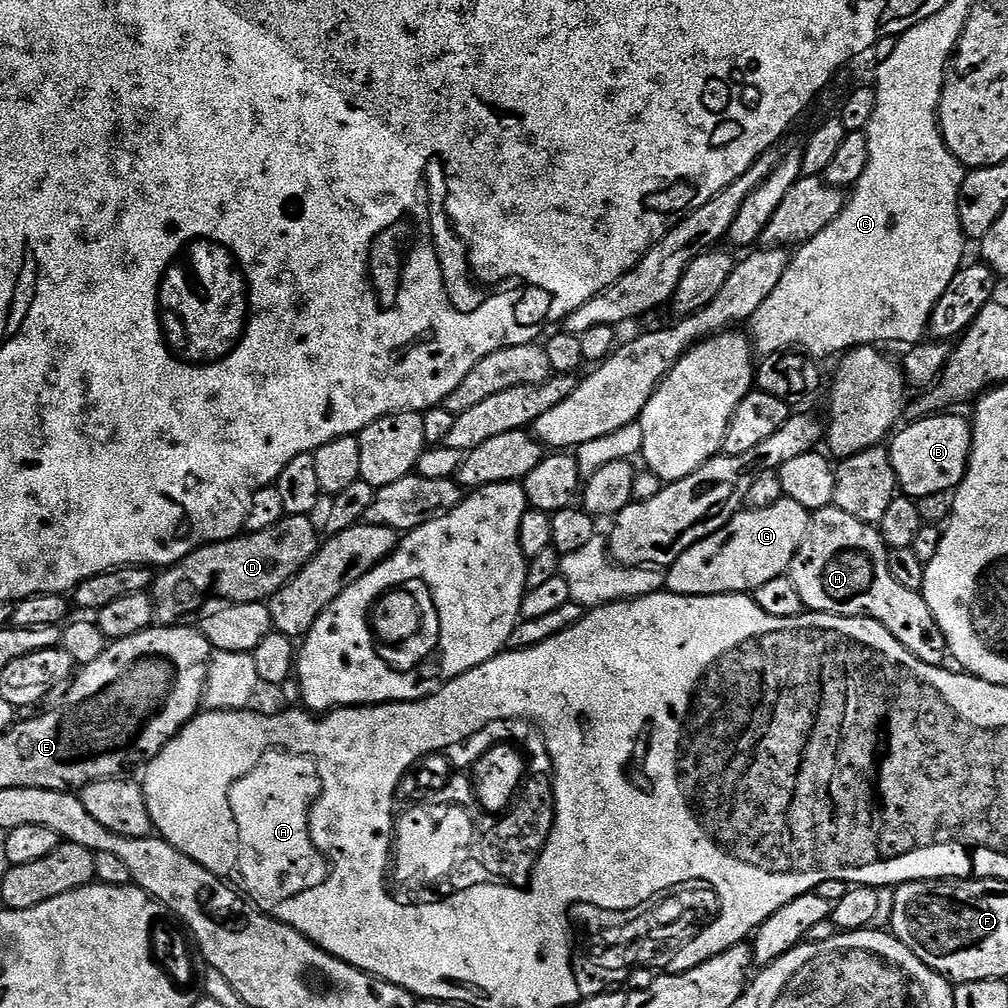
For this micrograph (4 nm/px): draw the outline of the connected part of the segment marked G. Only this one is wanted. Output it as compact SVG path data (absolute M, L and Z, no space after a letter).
M790 499L774 502L766 510L745 507L714 534L690 546L666 569L666 588L676 596L731 596L752 594L770 578L785 575L802 538L806 538L809 509Z

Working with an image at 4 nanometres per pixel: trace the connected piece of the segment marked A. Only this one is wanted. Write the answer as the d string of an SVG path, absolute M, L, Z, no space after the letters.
M269 749L228 790L236 833L237 885L253 903L275 907L290 897L316 889L328 876L329 863L309 834L309 814L320 791L312 757Z

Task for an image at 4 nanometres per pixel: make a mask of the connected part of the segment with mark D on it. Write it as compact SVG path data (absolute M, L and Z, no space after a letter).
M285 515L266 530L237 534L219 544L196 548L177 564L167 565L152 581L150 595L155 619L164 626L180 626L188 615L209 603L208 591L216 588L221 601L258 604L271 598L286 581L298 574L318 547L318 529L312 516Z

